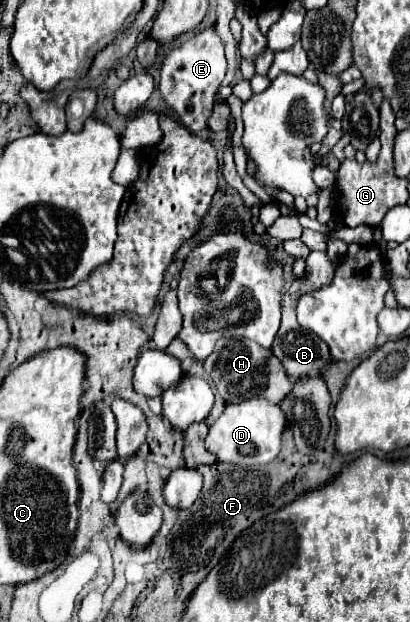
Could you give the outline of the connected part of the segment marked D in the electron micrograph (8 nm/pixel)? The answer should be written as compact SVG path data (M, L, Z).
M252 398L238 404L228 404L220 418L210 426L206 436L206 448L218 456L220 462L232 462L238 466L254 468L258 464L272 462L280 452L280 436L286 428L286 418L280 406L264 400Z

